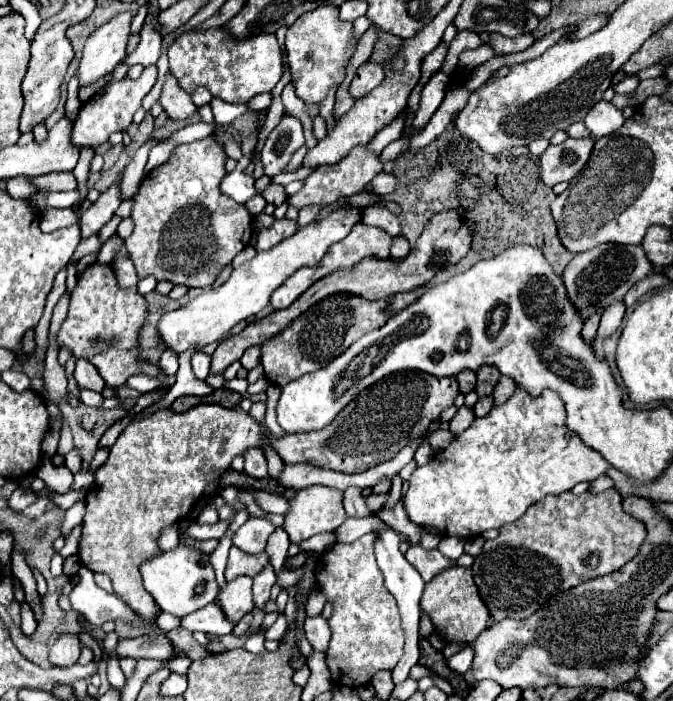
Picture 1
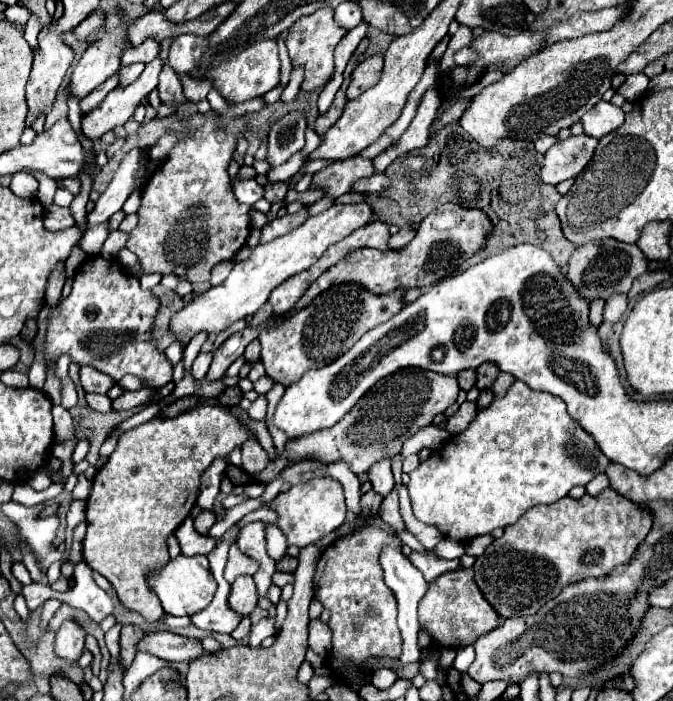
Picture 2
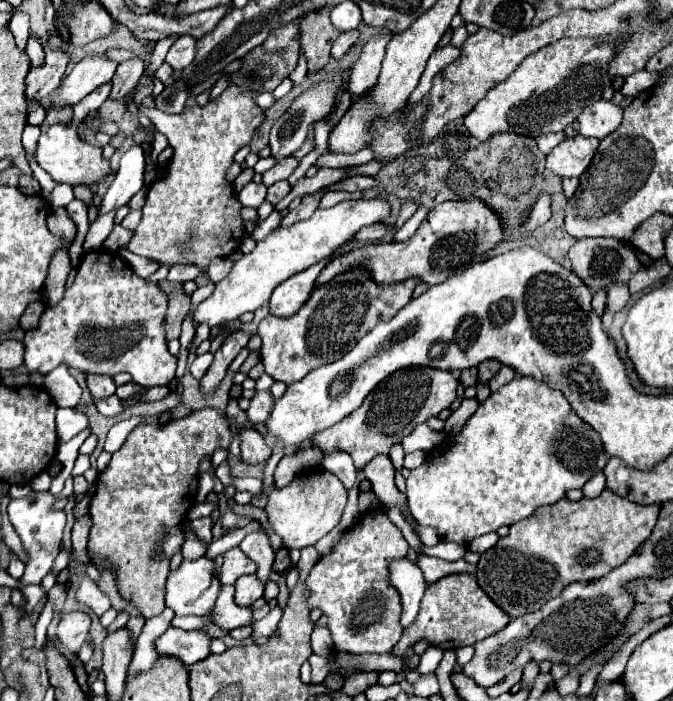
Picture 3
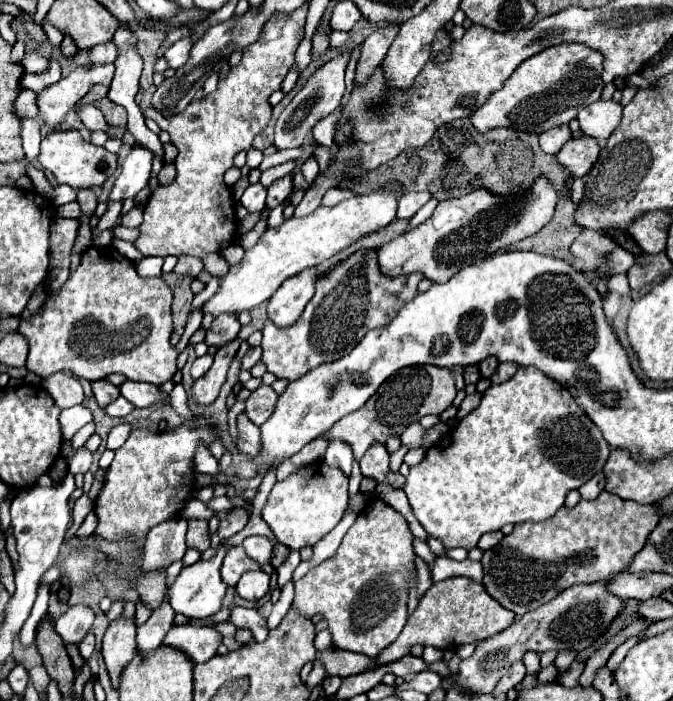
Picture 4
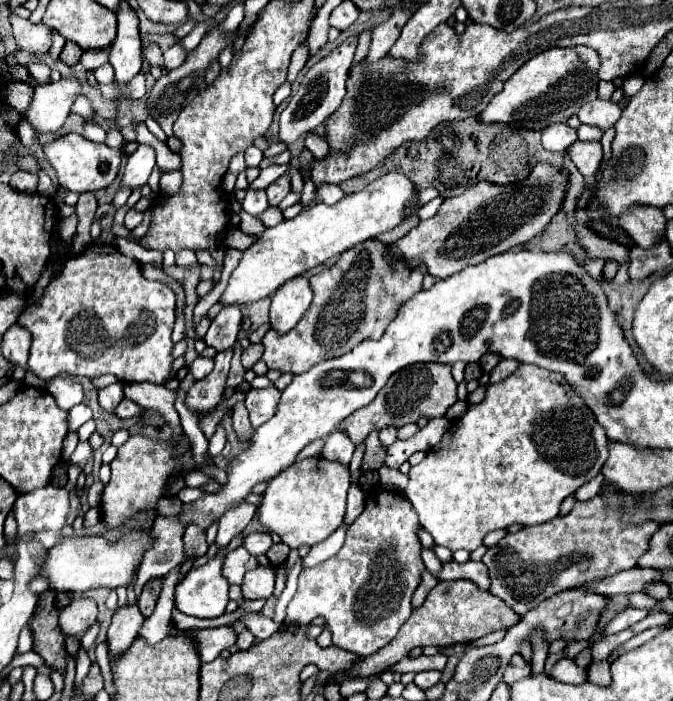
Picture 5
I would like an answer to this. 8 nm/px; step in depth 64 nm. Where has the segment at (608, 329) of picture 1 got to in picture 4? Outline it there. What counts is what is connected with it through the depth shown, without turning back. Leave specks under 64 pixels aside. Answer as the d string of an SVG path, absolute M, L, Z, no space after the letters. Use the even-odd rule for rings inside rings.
M616 274L616 276L612 276L610 282L608 282L608 288L610 288L610 290L616 290L620 296L626 296L626 294L630 292L626 274Z

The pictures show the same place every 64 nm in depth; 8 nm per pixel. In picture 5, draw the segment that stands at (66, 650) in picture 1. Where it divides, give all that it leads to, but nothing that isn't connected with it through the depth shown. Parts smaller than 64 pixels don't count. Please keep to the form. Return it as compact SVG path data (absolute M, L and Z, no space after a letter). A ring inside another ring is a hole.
M74 596L72 602L60 610L60 630L64 636L80 636L84 634L98 616L96 602L92 598Z

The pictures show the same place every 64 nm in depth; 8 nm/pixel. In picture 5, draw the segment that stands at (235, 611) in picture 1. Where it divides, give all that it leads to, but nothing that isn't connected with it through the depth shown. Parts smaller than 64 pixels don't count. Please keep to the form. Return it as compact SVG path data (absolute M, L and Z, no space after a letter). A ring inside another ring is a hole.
M258 566L250 572L246 572L242 582L242 596L246 600L258 600L258 598L270 598L274 594L274 580L276 572L274 566Z

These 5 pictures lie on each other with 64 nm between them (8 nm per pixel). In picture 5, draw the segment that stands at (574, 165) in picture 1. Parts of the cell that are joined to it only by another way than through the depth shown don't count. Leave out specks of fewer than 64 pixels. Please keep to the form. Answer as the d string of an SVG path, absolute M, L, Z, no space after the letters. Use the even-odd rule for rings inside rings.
M576 140L570 146L570 158L580 170L580 174L596 174L602 162L602 144L600 142L582 142Z

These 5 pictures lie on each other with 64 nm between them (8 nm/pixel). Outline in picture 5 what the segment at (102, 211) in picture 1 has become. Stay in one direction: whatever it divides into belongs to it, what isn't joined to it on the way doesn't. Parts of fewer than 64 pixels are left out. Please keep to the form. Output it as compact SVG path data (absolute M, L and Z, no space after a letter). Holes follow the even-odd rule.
M140 144L136 148L136 152L128 156L124 178L122 178L122 186L130 186L130 188L144 186L148 182L148 176L152 172L154 164L156 164L154 148L148 146L148 144Z

